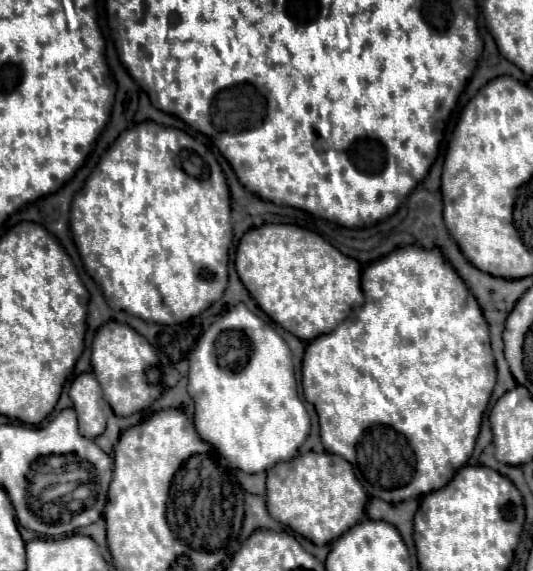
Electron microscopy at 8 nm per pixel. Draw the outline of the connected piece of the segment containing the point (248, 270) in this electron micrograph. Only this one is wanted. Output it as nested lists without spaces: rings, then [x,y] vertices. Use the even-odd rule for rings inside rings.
[[[264,224],[260,228],[248,230],[236,250],[236,272],[262,312],[268,314],[286,332],[292,332],[306,342],[320,334],[332,332],[354,308],[362,306],[364,302],[360,286],[362,266],[354,258],[344,256],[340,250],[328,244],[320,234],[292,224]]]

